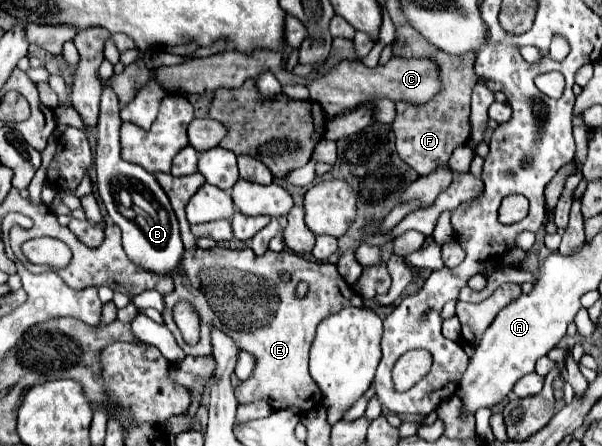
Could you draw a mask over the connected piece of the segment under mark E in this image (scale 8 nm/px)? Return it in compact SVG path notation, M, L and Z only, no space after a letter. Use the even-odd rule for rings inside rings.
M215 245L211 249L185 251L179 265L183 265L183 273L173 279L175 291L163 297L163 321L189 355L211 353L211 325L215 325L231 339L237 339L237 343L243 343L243 351L249 351L255 357L251 377L235 389L239 403L245 405L263 399L273 409L289 409L297 415L321 405L319 387L307 369L315 327L327 319L327 315L333 315L347 305L365 305L365 301L343 281L333 263L307 261L291 251L267 251L257 257L249 247L227 249ZM283 271L289 273L289 281L281 279ZM299 279L309 283L309 293L303 299L295 297L295 285ZM173 299L189 299L199 311L201 339L195 347L183 345L179 331L173 329Z

